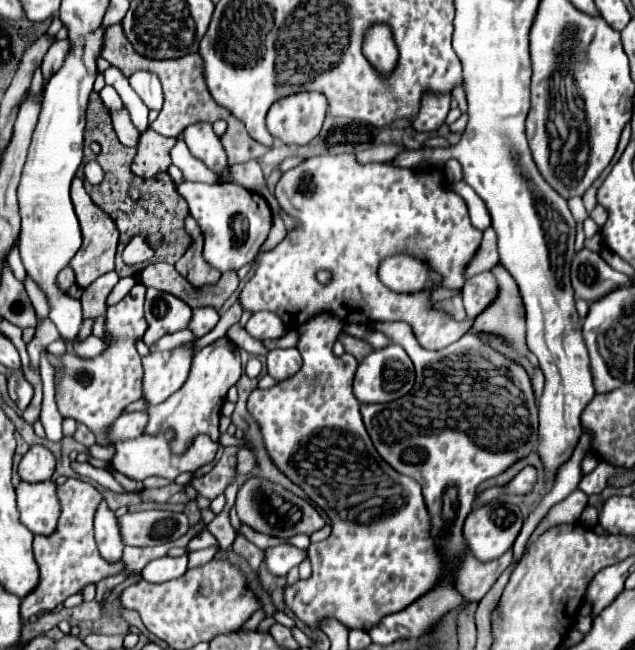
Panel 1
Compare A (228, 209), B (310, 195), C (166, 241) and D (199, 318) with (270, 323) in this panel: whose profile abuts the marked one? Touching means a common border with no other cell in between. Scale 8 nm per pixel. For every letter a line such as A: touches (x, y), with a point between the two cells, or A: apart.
A: apart
B: touches (275, 314)
C: apart
D: apart

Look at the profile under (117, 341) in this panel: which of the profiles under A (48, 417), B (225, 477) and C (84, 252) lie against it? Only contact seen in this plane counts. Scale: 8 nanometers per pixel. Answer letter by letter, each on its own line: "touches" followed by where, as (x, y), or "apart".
A: touches (53, 384)
B: apart
C: apart

